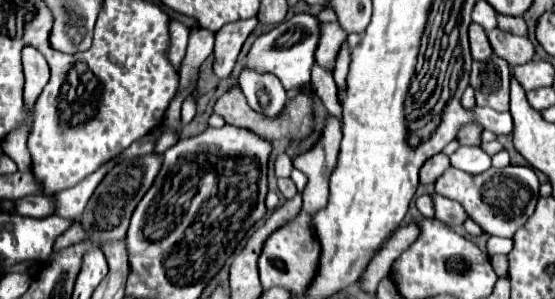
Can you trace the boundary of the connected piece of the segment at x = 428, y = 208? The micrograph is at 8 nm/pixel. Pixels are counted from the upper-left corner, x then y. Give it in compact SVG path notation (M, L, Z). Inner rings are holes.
M422 194L420 198L416 198L416 206L418 206L418 210L420 210L422 216L426 216L426 218L434 218L434 204L432 204L432 196Z

